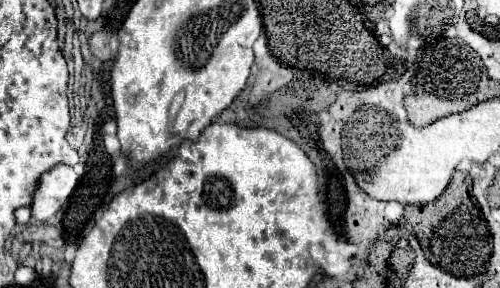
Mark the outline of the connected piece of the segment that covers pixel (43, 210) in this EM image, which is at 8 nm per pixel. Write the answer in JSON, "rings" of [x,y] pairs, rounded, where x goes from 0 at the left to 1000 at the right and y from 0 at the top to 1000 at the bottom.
{"rings":[[[118,569],[86,604],[82,639],[66,681],[66,757],[90,771],[138,698],[146,660],[154,653],[160,618],[142,576]]]}

